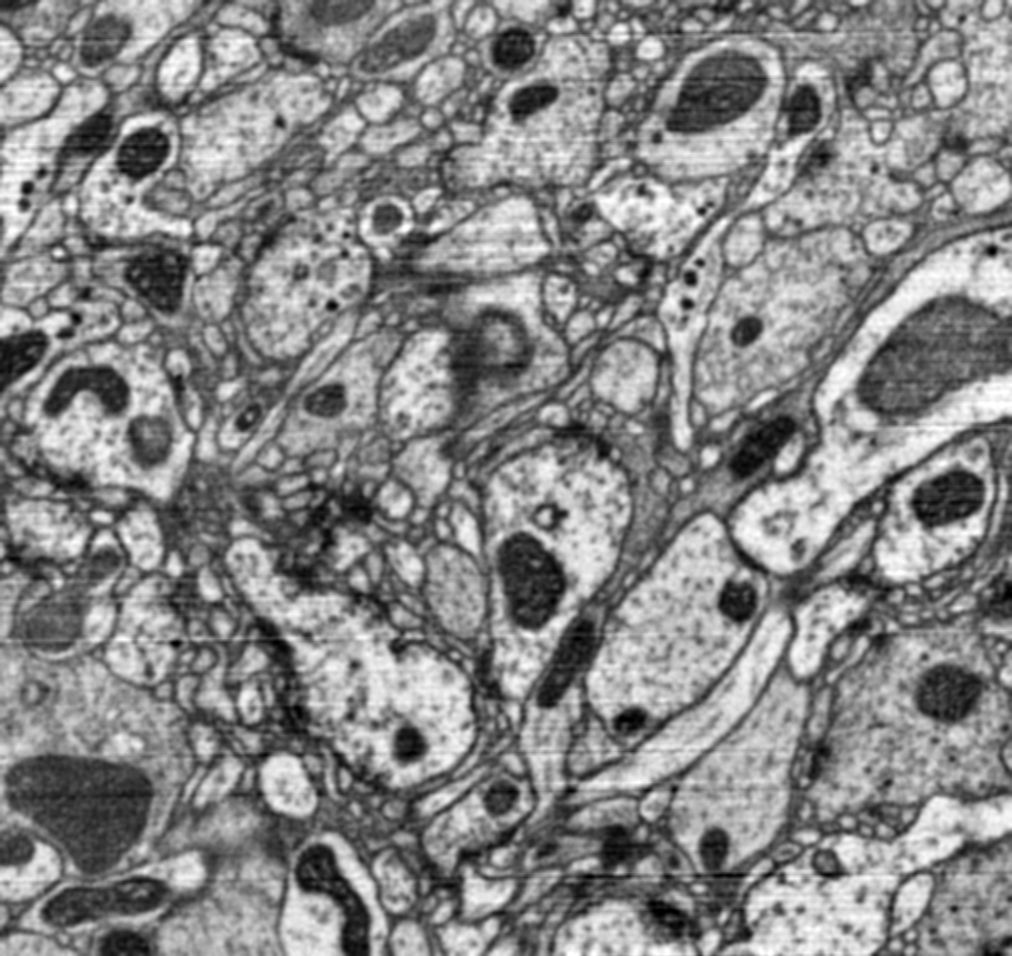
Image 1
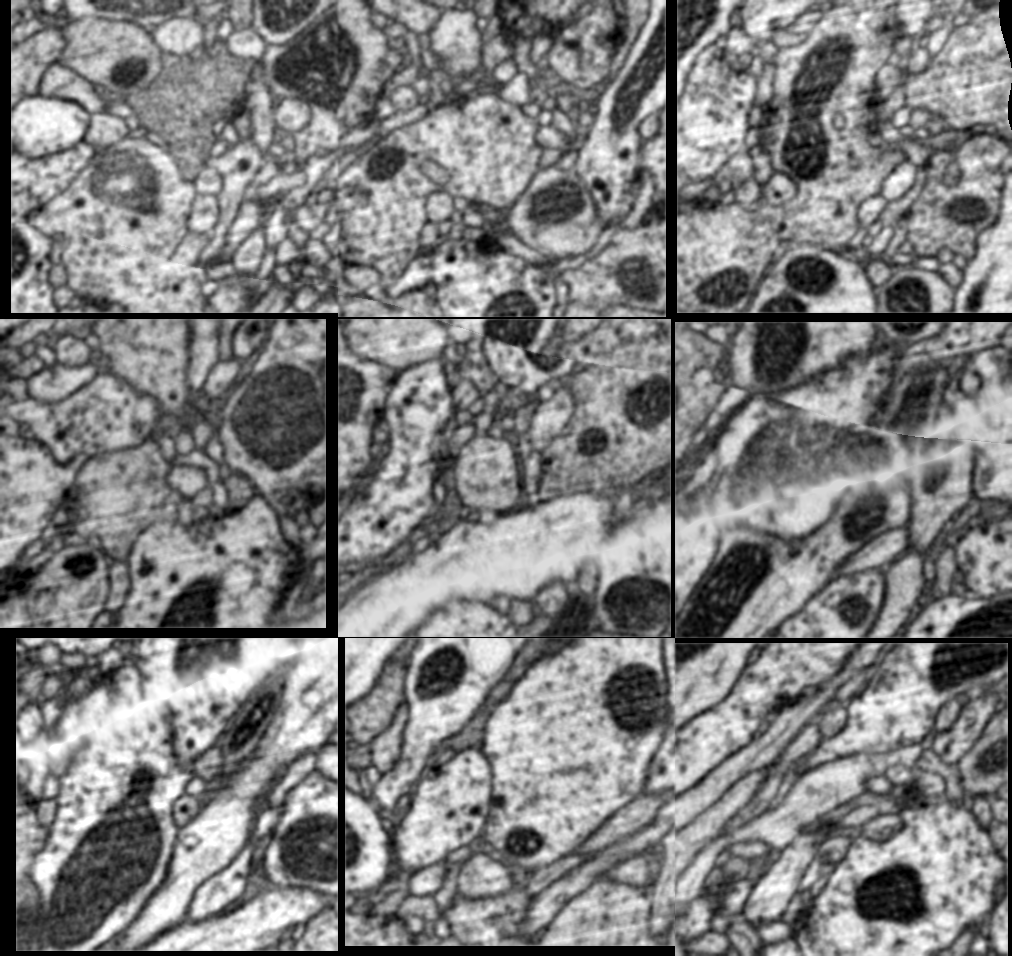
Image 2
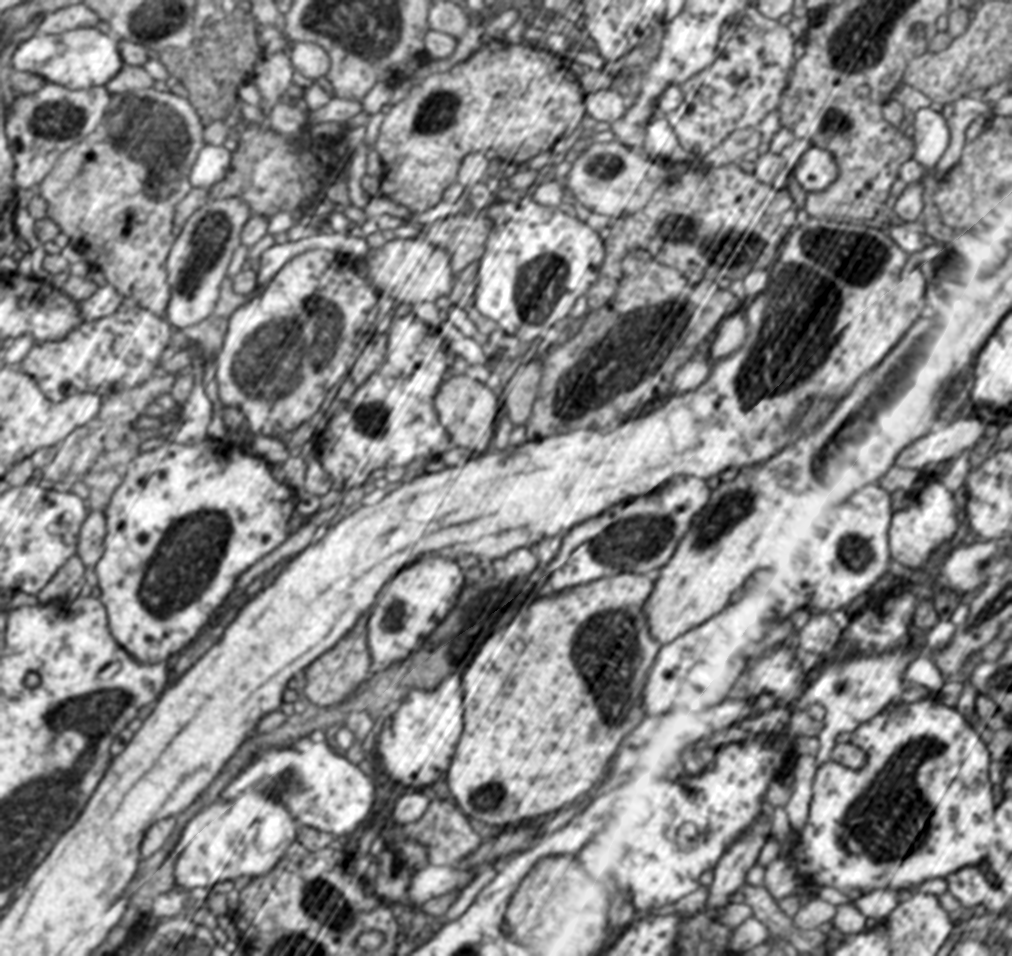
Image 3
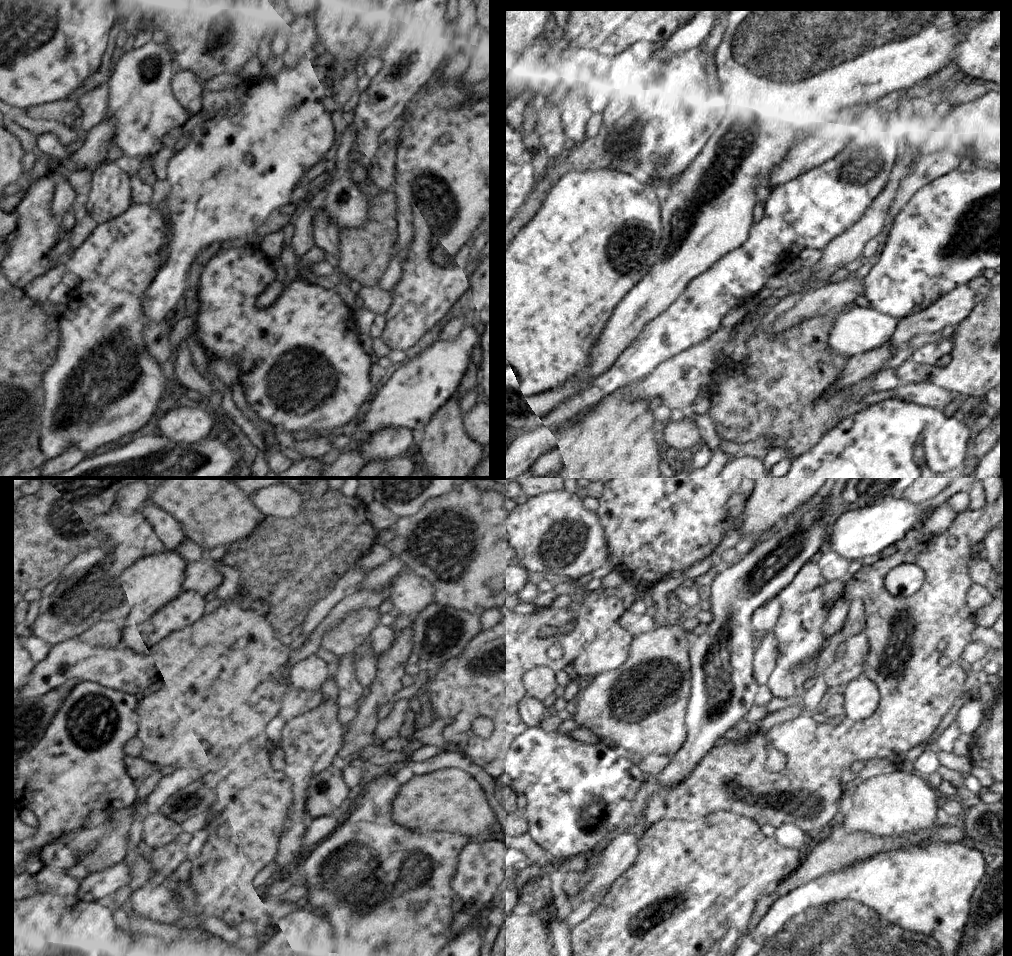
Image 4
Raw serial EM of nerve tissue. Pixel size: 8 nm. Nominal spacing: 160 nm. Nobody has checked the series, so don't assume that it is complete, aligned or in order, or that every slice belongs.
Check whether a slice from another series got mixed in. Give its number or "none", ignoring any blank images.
none

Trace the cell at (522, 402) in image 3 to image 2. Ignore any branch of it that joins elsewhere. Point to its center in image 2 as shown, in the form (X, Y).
(551, 416)

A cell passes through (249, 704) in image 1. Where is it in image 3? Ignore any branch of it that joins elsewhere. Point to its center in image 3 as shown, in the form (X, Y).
(188, 520)

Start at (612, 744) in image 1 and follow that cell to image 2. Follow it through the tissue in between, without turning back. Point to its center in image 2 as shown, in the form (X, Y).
(481, 877)

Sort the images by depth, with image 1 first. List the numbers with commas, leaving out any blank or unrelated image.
1, 4, 2, 3

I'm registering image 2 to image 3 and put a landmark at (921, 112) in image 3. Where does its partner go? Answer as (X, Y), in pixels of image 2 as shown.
(897, 137)

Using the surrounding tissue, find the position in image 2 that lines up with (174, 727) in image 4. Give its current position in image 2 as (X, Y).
(92, 256)

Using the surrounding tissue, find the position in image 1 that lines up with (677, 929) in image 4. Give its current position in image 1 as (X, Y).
(783, 335)

